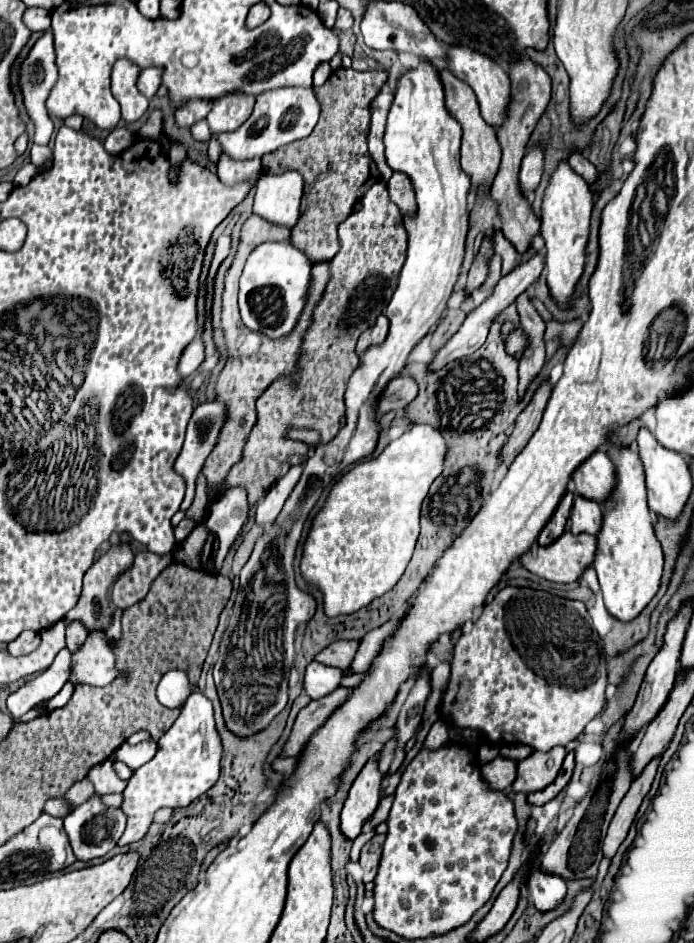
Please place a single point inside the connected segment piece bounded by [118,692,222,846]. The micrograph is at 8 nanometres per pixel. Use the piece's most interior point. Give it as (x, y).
(187, 764)

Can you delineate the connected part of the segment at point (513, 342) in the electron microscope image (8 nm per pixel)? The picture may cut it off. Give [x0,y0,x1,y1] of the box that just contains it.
[500,322,528,358]

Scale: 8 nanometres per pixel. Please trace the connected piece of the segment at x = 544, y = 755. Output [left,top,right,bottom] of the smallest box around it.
[512,748,564,794]

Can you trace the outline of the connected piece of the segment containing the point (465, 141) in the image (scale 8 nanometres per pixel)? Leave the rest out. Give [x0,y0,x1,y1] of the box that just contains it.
[436,66,500,186]

